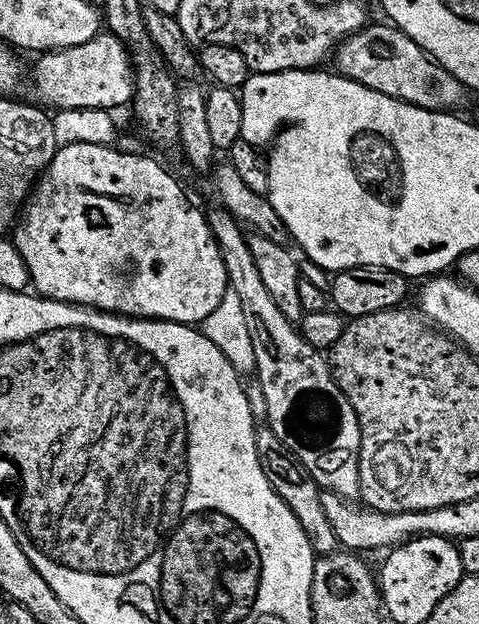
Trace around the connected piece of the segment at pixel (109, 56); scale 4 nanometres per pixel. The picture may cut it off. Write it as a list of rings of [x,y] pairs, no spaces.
[[[101,32],[88,44],[47,53],[39,60],[29,85],[31,99],[37,105],[54,104],[60,110],[116,112],[118,108],[126,108],[135,98],[134,69],[128,49],[109,32]]]

